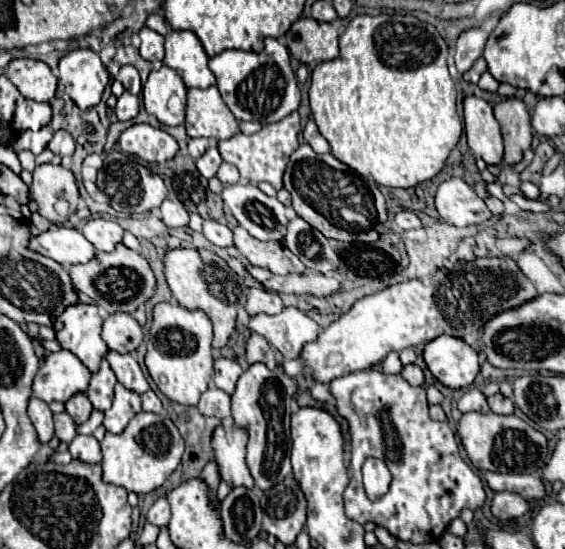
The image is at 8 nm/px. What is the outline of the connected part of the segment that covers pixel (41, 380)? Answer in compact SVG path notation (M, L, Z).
M67 349L47 353L39 361L37 375L33 379L33 395L51 403L67 401L77 391L87 391L89 369Z

